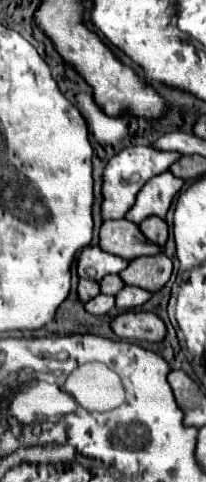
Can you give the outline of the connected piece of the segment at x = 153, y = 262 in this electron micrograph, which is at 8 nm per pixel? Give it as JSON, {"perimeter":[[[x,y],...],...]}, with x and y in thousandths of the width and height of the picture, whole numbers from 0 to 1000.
{"perimeter":[[[743,529],[743,533],[665,533],[626,541],[626,554],[587,562],[587,579],[607,591],[665,591],[714,604],[782,604],[801,587],[830,579],[840,546],[801,529]]]}

